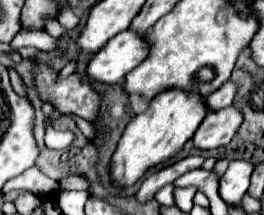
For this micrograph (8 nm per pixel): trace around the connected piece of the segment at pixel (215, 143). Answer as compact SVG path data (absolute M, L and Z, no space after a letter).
M237 106L209 112L193 136L195 148L211 150L211 148L227 146L231 138L237 134L241 122L243 122L243 114Z

